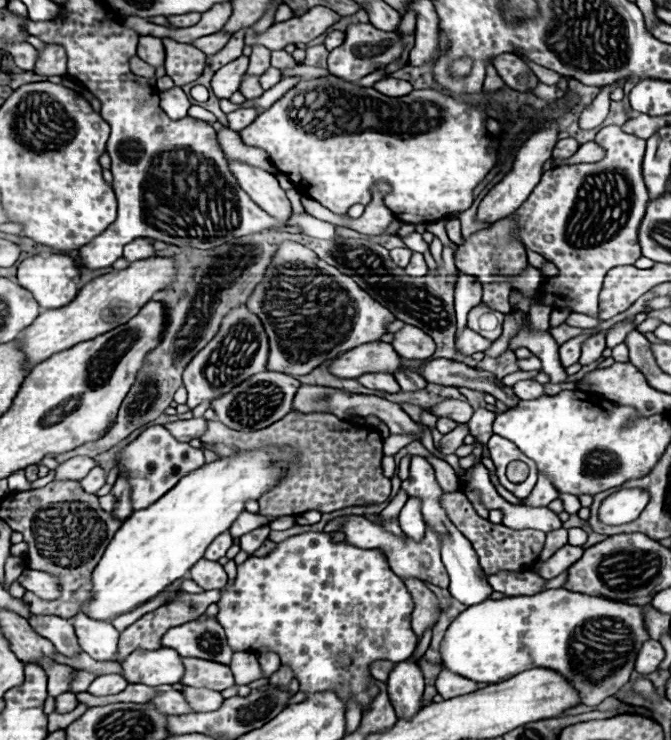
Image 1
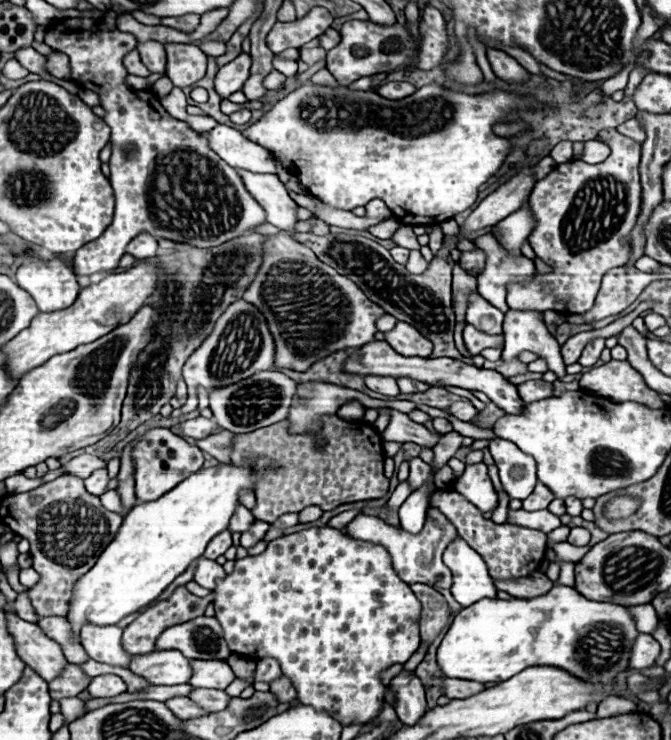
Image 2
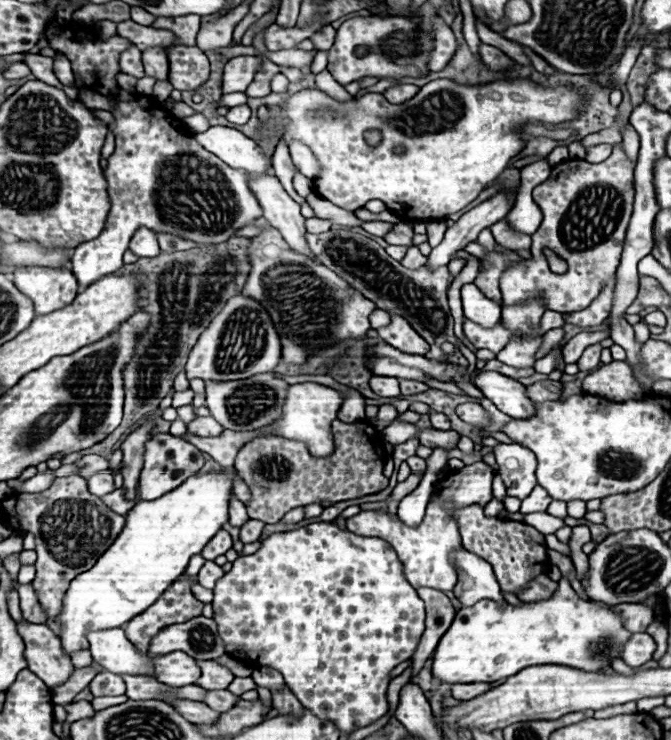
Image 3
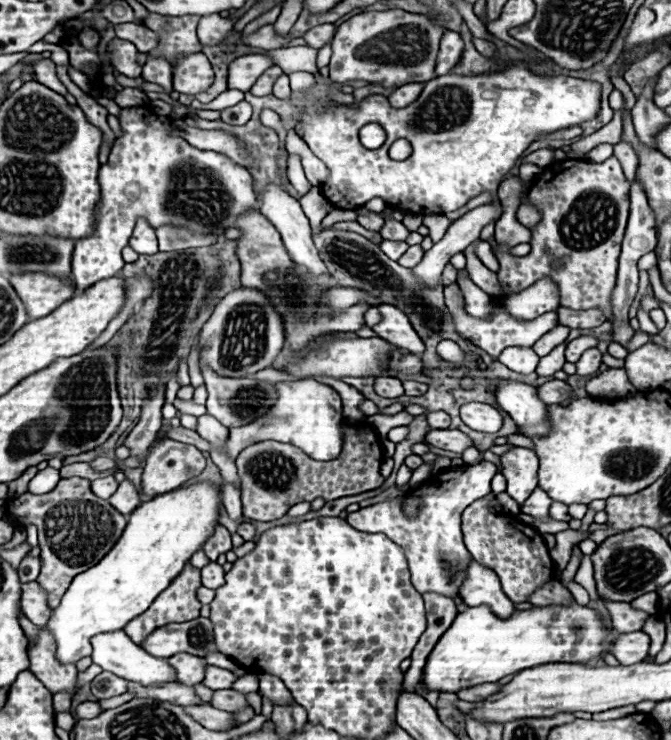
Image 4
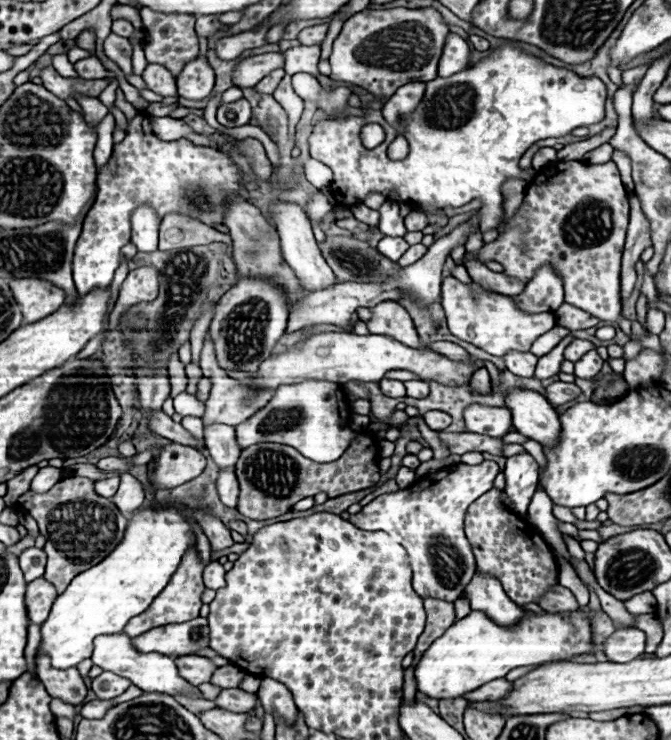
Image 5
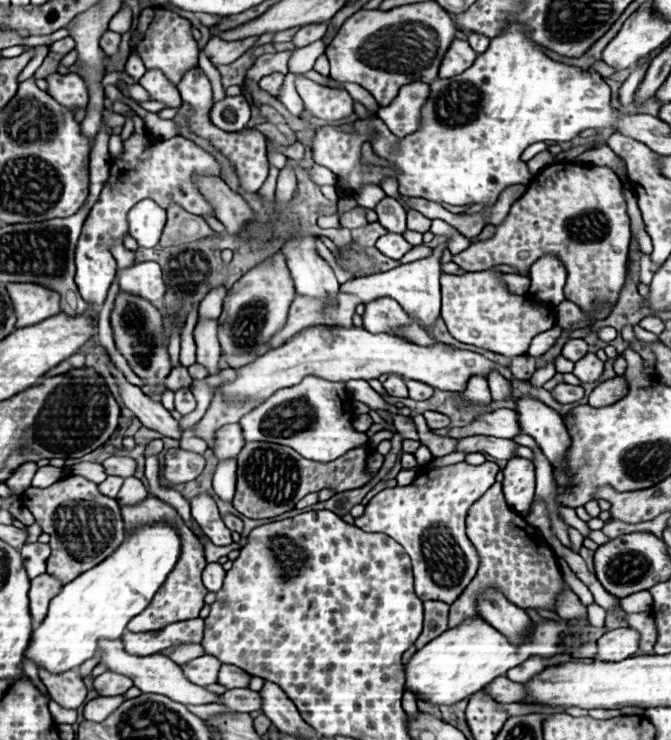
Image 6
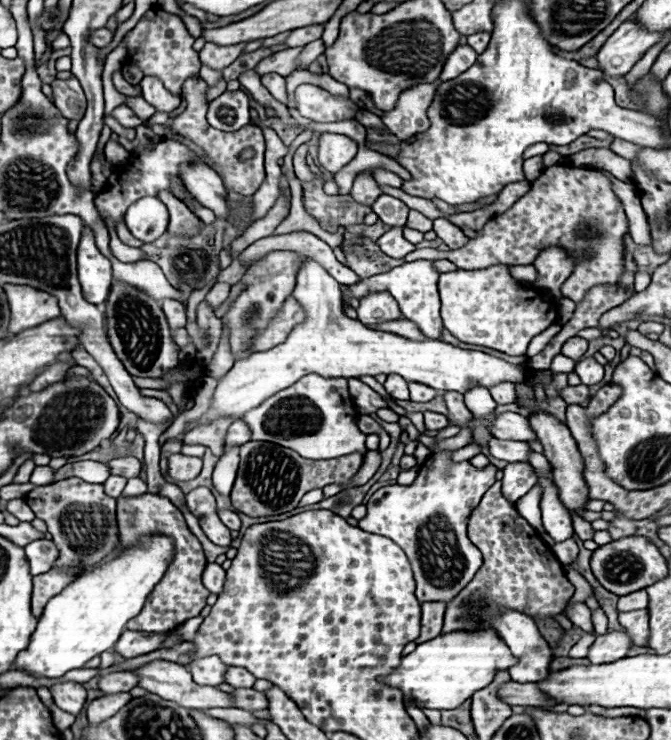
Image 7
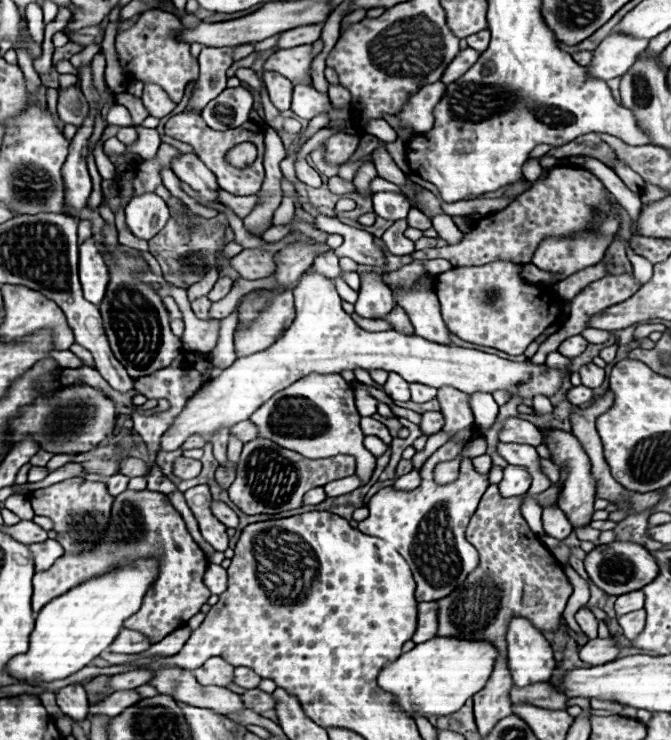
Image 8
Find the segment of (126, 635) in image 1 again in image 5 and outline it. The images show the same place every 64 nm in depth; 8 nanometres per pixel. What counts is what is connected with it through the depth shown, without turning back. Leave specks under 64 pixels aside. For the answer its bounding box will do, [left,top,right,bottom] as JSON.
[124,548,206,638]

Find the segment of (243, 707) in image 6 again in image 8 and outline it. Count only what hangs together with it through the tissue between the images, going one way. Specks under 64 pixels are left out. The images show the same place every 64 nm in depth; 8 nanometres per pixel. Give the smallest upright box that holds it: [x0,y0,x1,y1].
[242,690,276,712]

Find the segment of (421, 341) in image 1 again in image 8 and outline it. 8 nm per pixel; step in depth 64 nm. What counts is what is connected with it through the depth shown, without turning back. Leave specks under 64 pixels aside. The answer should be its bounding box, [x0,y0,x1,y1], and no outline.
[354,272,396,318]

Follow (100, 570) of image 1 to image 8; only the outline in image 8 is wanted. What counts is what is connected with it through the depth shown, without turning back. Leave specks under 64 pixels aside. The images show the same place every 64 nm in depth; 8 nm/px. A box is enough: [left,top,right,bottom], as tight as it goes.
[4,560,156,684]

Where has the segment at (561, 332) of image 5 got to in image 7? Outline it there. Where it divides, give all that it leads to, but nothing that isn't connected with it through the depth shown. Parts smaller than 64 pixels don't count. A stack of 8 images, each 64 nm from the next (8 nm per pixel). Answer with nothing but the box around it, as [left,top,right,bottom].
[526,324,562,358]

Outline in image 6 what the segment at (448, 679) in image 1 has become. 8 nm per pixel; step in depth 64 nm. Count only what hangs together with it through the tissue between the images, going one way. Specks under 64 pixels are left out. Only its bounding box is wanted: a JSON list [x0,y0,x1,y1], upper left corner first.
[488,676,528,704]

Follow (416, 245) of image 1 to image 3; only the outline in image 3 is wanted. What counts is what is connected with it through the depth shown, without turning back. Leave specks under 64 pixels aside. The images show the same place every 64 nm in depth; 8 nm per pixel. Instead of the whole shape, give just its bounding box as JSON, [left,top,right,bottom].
[384,222,412,246]

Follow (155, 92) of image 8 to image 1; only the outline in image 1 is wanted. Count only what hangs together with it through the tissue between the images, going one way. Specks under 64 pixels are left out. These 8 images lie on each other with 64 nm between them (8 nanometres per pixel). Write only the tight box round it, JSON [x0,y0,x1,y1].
[138,36,164,68]

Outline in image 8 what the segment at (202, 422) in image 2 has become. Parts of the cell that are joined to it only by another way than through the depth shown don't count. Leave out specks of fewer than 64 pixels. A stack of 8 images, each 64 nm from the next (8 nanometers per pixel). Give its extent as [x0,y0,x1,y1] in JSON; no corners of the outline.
[230,422,258,442]

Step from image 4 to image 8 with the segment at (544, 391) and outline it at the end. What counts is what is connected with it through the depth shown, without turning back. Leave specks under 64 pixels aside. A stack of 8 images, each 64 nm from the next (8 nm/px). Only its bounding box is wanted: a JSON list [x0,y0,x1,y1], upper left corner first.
[568,386,594,406]

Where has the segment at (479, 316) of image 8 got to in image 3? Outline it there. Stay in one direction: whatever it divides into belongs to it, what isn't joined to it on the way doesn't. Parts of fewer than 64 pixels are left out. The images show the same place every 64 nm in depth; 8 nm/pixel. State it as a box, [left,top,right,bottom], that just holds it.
[464,310,564,354]

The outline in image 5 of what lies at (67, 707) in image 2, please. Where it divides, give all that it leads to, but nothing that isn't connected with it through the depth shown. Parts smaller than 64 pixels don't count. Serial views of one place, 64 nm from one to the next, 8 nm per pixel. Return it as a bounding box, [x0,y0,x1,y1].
[80,700,114,720]

